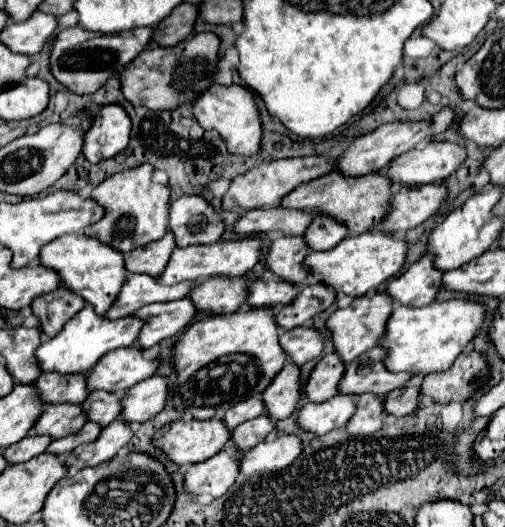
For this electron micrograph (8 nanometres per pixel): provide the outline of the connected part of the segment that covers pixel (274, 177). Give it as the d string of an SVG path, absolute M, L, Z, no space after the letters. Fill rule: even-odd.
M314 155L314 157L298 157L298 159L278 159L278 161L270 161L270 163L256 165L246 175L238 175L230 183L230 189L224 195L222 205L224 205L224 209L233 211L240 216L244 215L245 211L250 211L250 209L280 207L282 199L292 189L296 189L298 185L308 183L308 181L312 181L316 177L326 175L326 173L332 173L336 169L336 161L338 161L336 157L320 157L320 155ZM233 197L236 199L236 202Z

